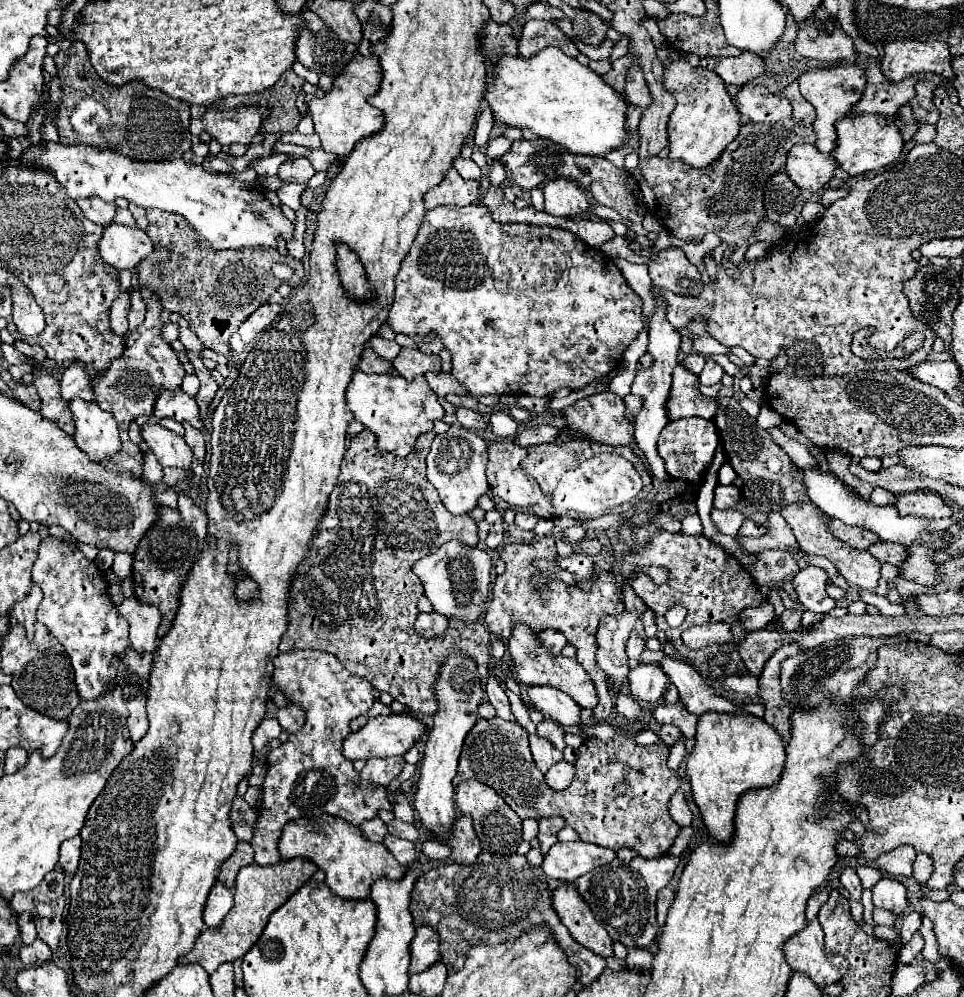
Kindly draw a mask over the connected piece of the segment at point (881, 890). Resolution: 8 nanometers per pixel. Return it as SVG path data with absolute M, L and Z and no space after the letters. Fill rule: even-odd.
M882 878L878 884L872 888L872 902L876 908L890 910L894 914L902 914L906 908L906 888L898 880Z

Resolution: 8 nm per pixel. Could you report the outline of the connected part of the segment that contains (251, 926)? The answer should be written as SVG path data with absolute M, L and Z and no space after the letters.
M292 858L286 862L278 862L274 866L258 866L248 864L244 866L234 884L234 906L222 920L218 928L206 928L194 942L192 950L180 958L180 964L200 964L208 974L212 974L220 964L234 962L242 958L252 944L260 938L264 926L272 912L276 912L300 886L304 886L312 874L316 872L316 864L306 858Z

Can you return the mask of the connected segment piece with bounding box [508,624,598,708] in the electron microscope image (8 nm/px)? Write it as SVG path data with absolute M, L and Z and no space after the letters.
M522 624L514 626L514 630L510 634L510 640L508 640L508 650L512 654L512 662L514 662L520 686L524 686L524 688L554 686L554 688L566 692L582 708L594 708L598 704L594 684L588 678L588 674L584 672L584 668L574 658L562 656L562 654L554 656L548 650L544 650L542 642L538 642L538 632L530 630L530 626L522 626Z

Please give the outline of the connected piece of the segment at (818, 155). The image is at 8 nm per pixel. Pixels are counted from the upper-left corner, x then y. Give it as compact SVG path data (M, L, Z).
M796 144L788 152L786 172L792 182L808 192L818 192L828 184L836 168L832 154L822 154L814 144Z

